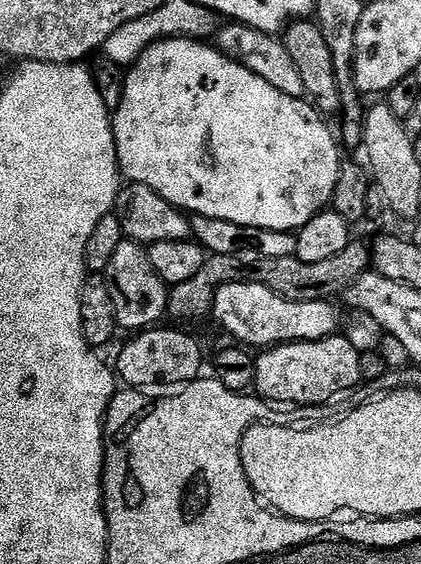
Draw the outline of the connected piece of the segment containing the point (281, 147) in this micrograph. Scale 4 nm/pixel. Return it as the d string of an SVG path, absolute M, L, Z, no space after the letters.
M167 37L156 41L154 45L147 47L147 51L143 51L143 55L139 55L137 61L128 66L126 73L129 74L126 77L124 74L123 88L120 90L117 109L112 114L111 120L113 138L117 144L117 164L121 166L122 174L132 184L151 187L151 191L163 195L167 203L189 215L207 219L227 219L227 223L239 223L243 227L259 227L284 233L302 229L316 213L322 212L332 202L343 164L342 146L334 130L333 133L329 130L329 125L325 122L328 120L318 113L308 100L283 95L283 91L271 87L267 79L259 79L255 71L243 67L212 44L192 41L189 37Z

